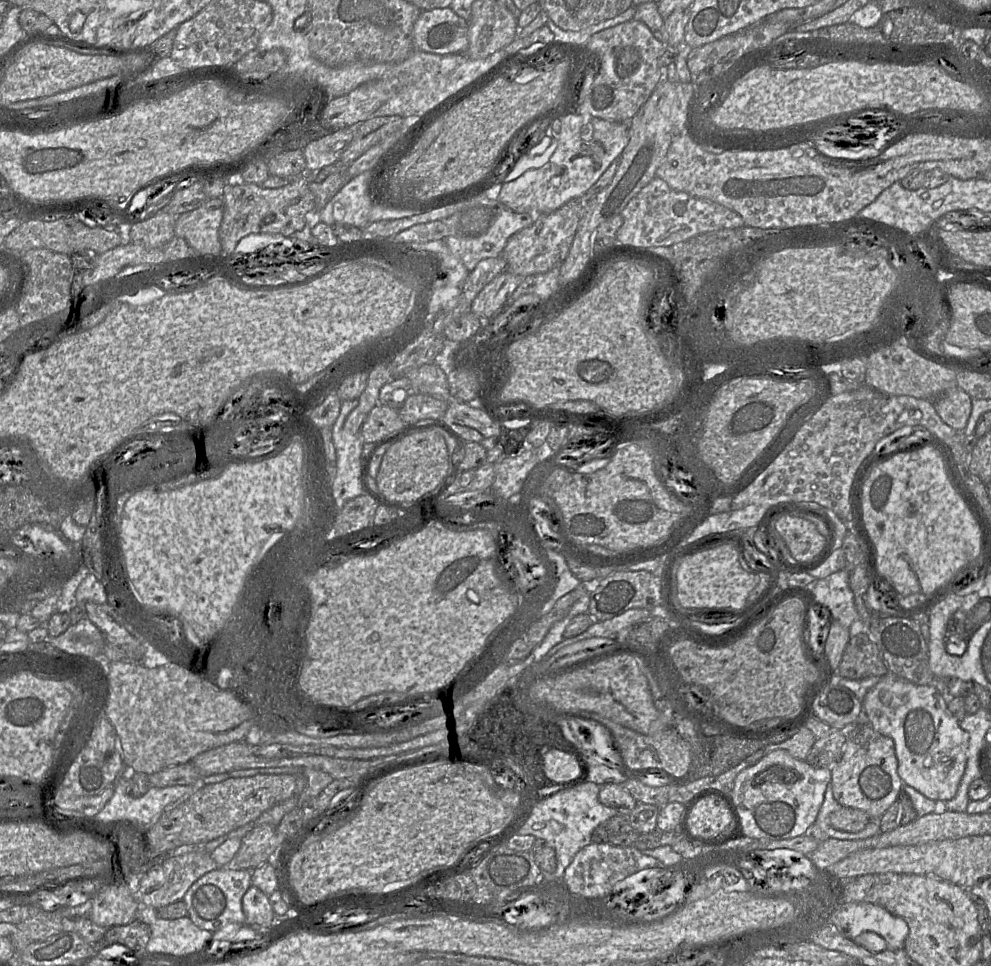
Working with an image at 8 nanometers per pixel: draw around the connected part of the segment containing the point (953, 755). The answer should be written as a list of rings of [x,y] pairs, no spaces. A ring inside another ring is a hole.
[[[888,673],[867,692],[862,707],[869,724],[894,741],[897,773],[904,783],[936,802],[946,802],[956,795],[966,769],[969,734],[948,711],[946,699],[934,686],[917,685]]]

